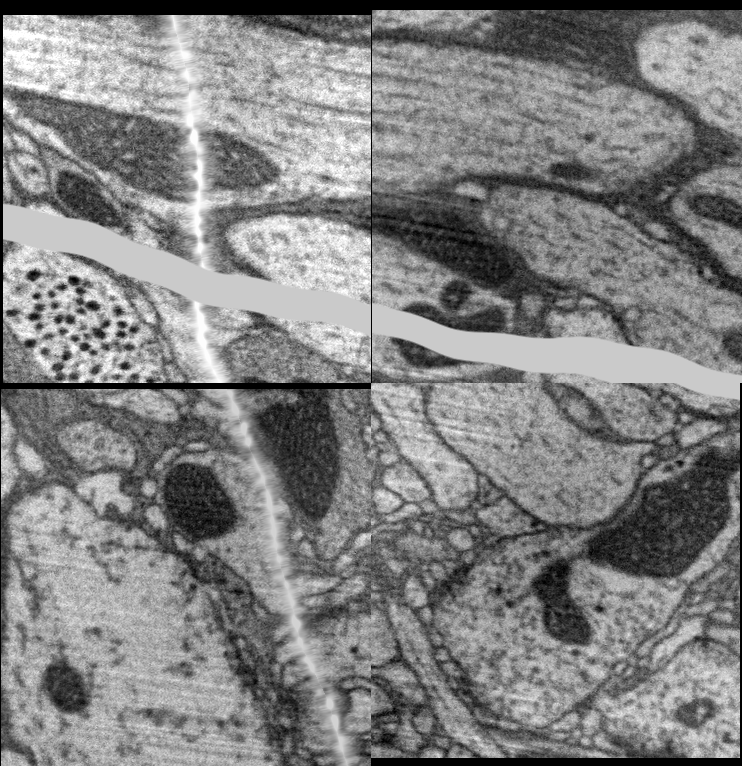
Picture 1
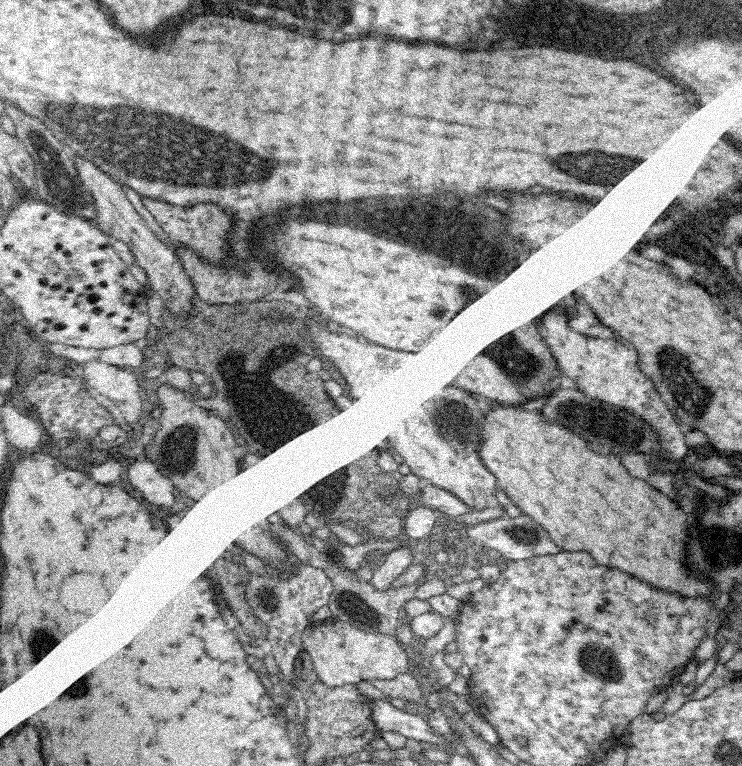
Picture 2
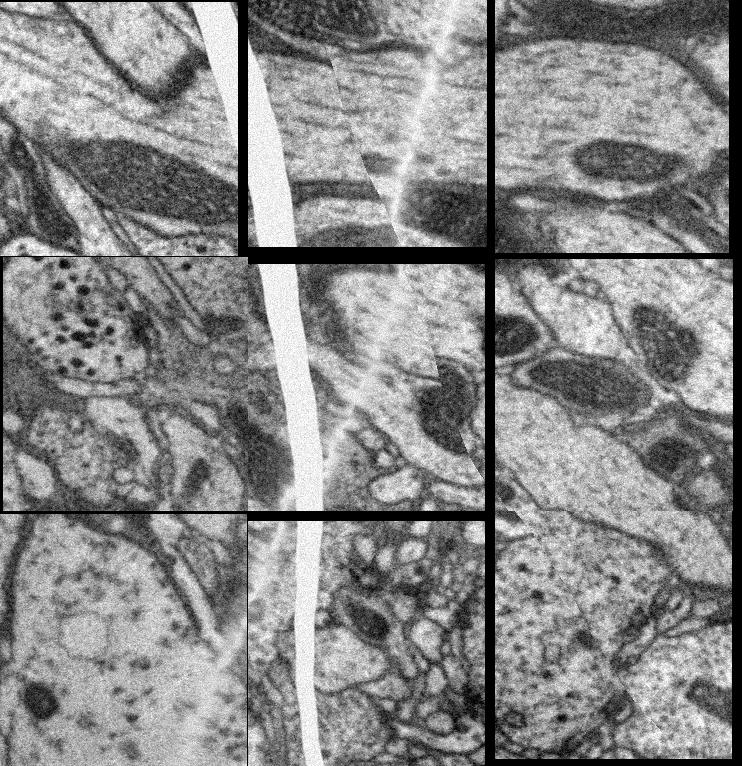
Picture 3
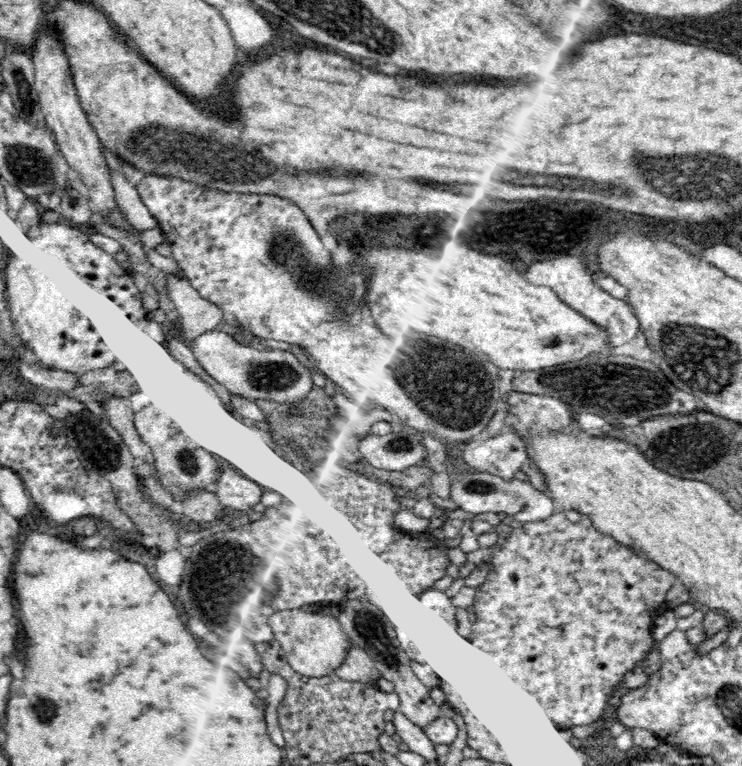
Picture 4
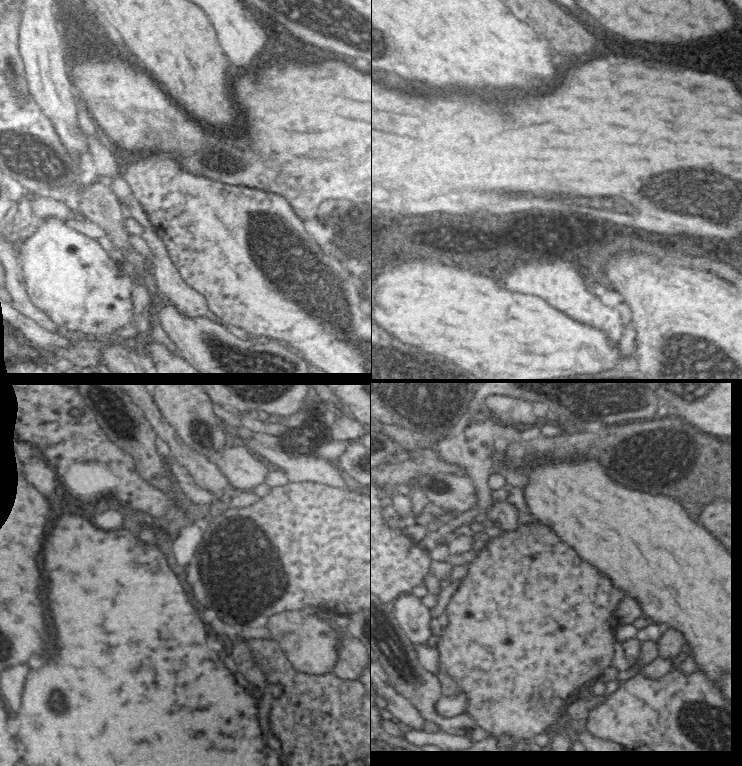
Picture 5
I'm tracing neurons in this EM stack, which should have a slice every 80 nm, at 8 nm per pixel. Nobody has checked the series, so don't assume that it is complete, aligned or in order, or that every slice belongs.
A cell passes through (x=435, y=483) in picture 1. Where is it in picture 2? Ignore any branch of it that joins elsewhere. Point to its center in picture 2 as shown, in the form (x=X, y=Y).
(x=435, y=429)

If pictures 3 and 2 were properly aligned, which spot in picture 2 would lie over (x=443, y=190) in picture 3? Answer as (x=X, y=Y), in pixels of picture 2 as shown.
(x=434, y=206)

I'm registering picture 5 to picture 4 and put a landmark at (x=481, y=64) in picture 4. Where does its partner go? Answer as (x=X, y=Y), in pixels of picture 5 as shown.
(x=473, y=64)

